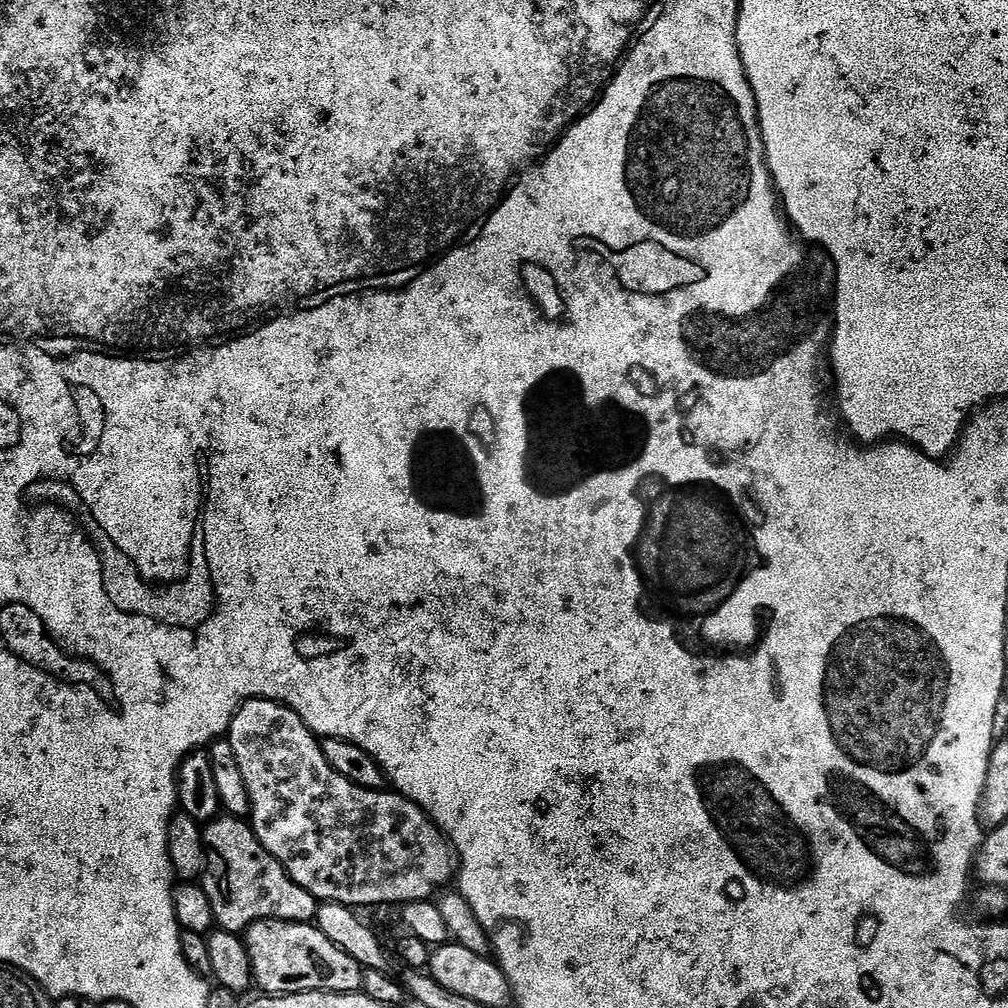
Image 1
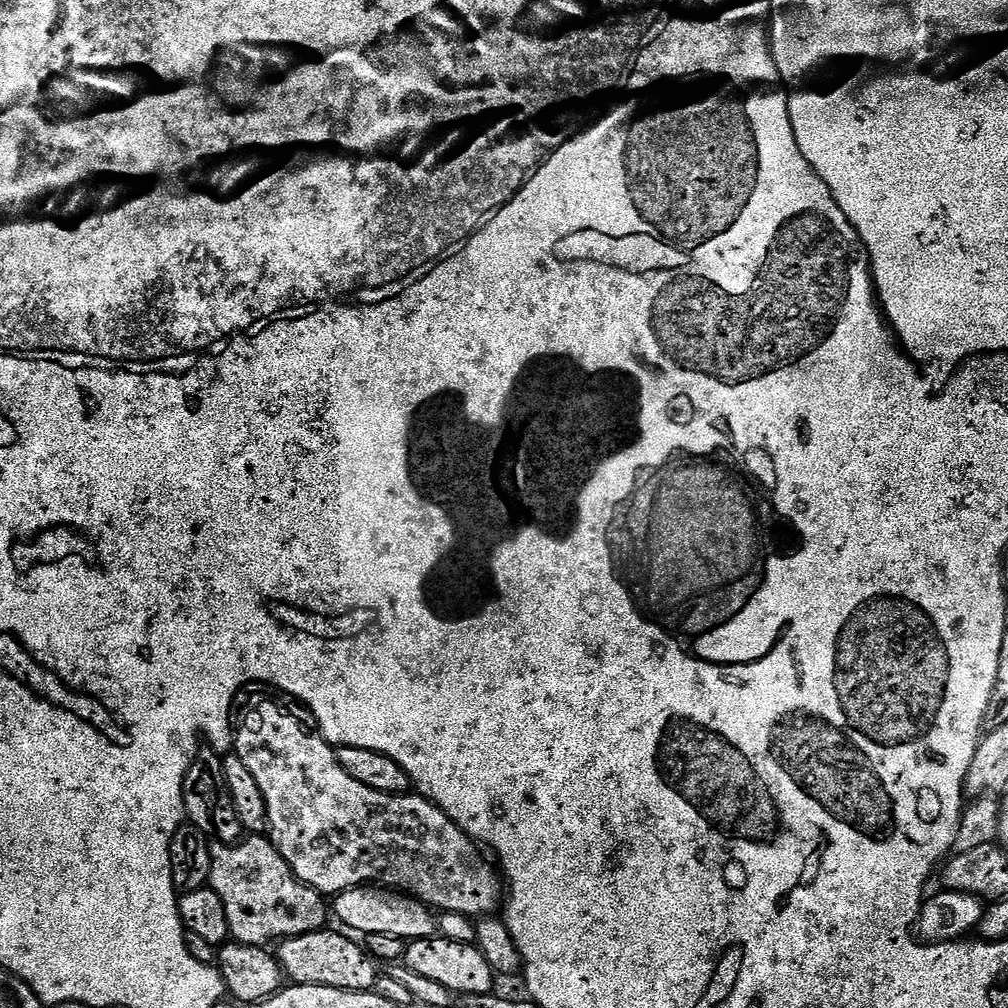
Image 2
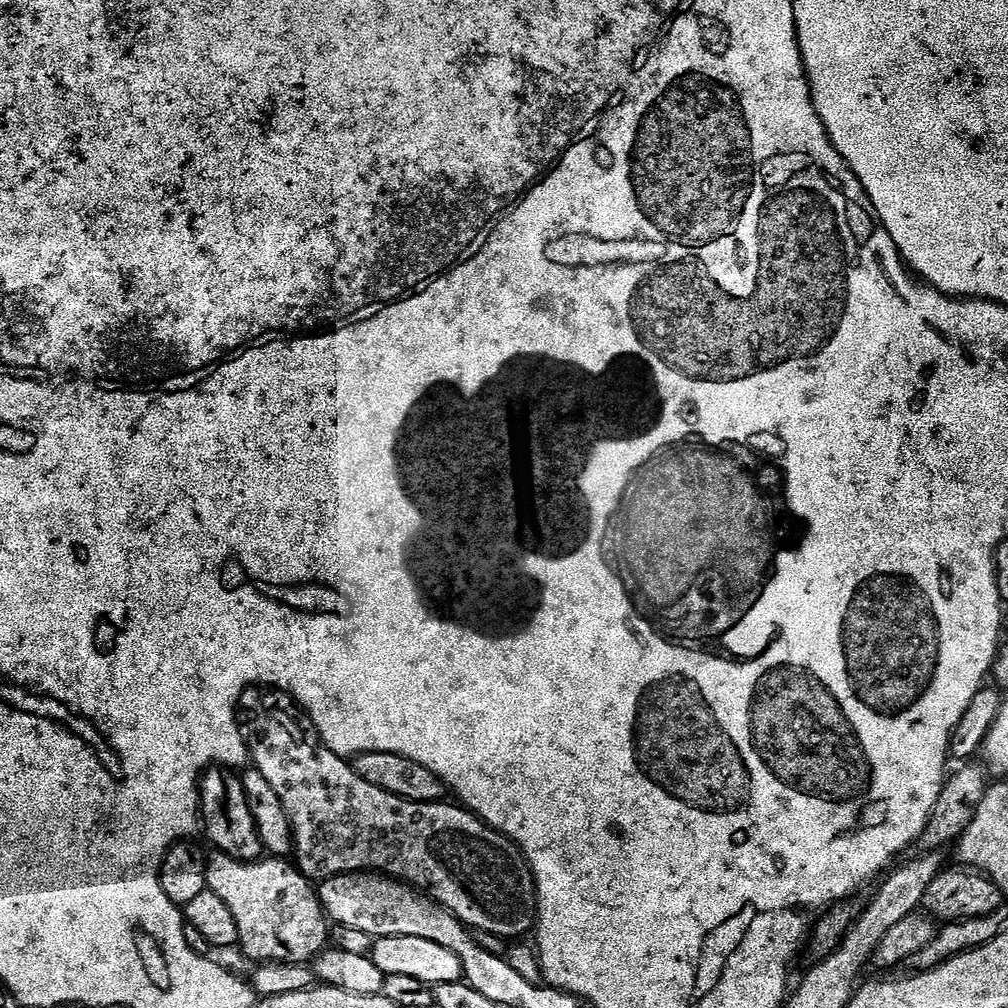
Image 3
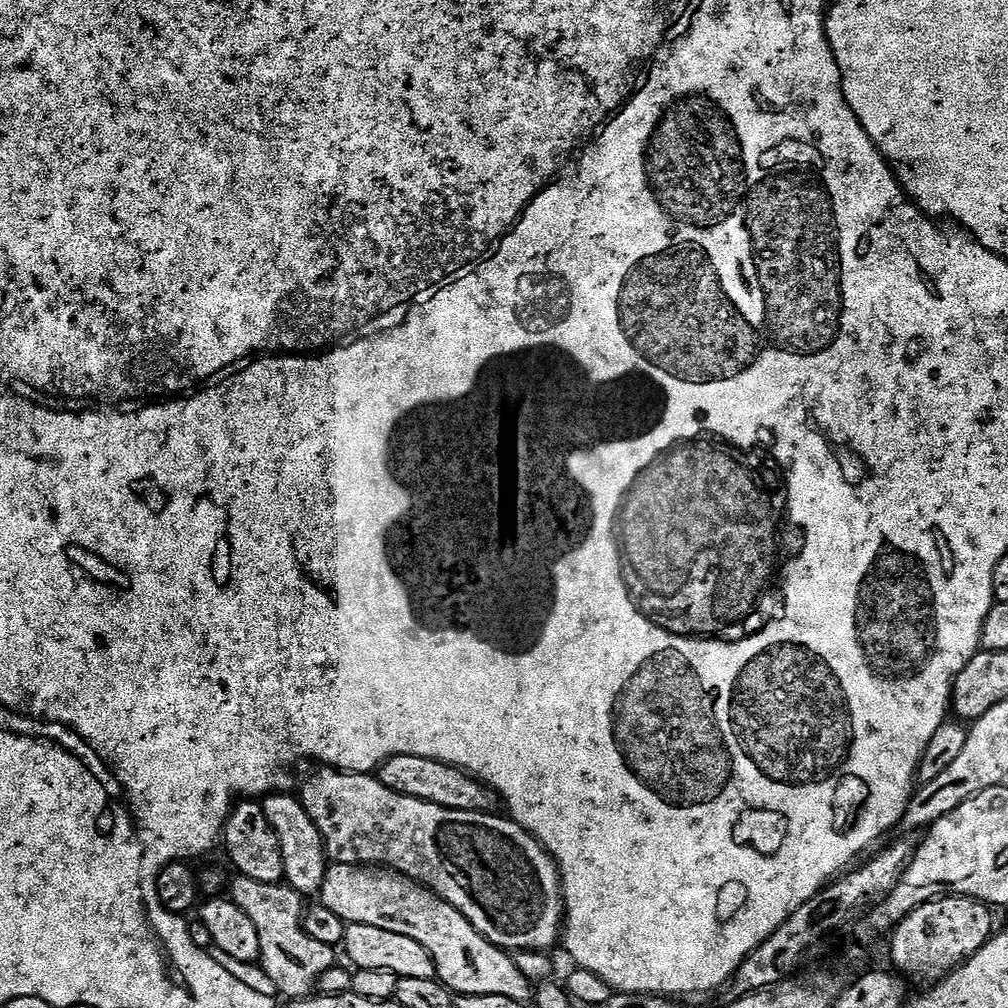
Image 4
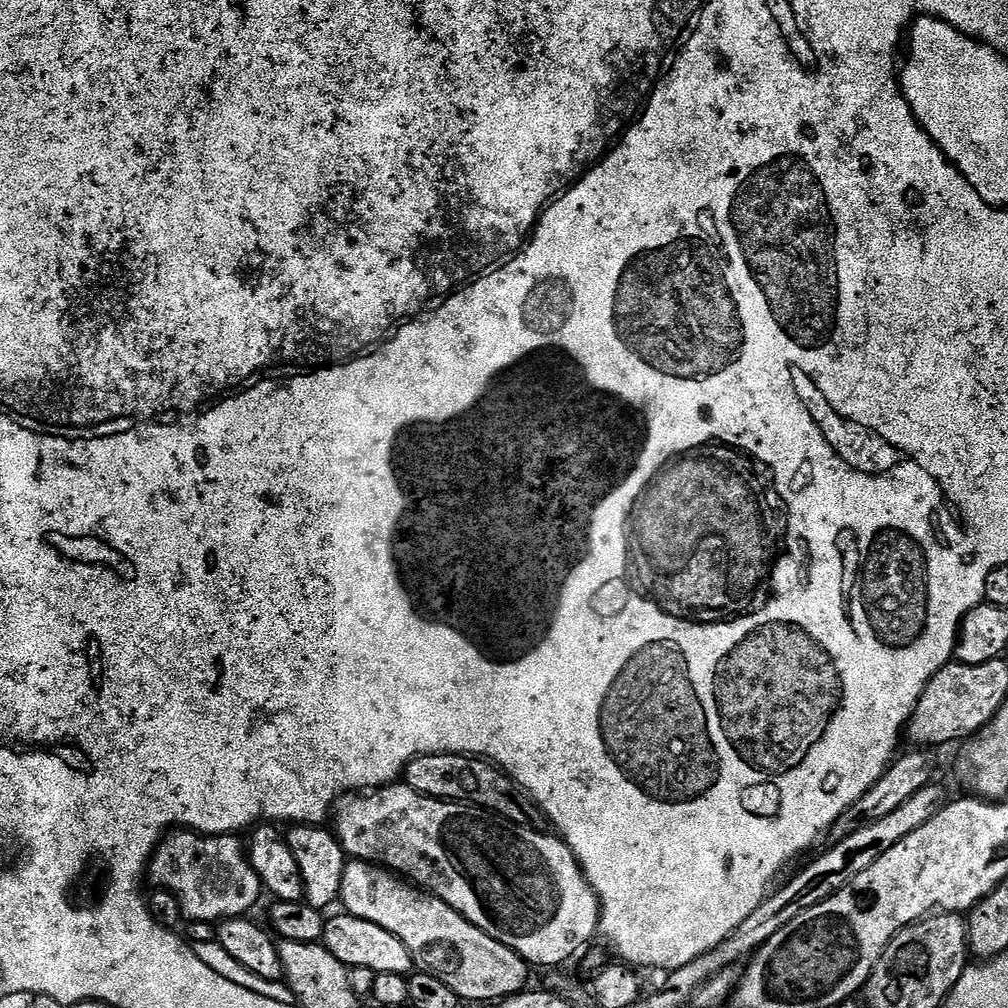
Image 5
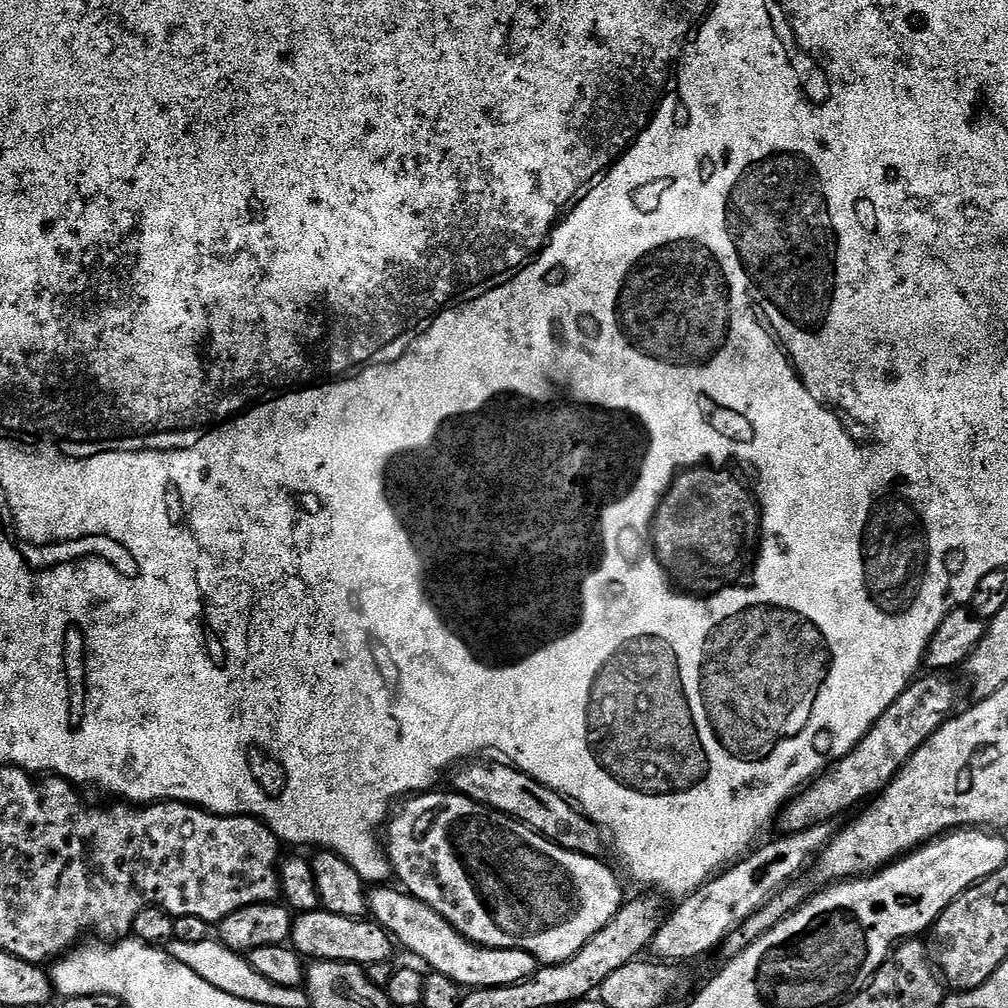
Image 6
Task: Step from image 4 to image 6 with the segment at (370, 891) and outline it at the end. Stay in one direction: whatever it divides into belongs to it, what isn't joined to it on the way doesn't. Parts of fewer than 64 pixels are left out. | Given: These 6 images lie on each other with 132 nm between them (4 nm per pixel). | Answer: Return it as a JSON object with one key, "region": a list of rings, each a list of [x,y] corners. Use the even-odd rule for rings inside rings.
{"region":[[[376,886],[371,889],[368,907],[375,923],[391,934],[404,948],[409,948],[420,960],[425,960],[431,971],[454,978],[465,990],[506,986],[509,982],[527,980],[530,976],[530,957],[520,948],[484,948],[470,942],[442,914],[409,892]]]}

